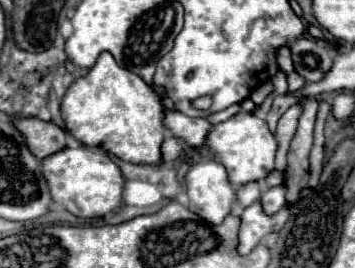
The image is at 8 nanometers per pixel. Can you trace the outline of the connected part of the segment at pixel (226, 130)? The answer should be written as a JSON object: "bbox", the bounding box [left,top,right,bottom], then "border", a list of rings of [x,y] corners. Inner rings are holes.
{"bbox":[182,112,276,186],"border":[[[250,112],[244,114],[236,114],[232,118],[228,118],[226,122],[216,124],[210,132],[208,138],[204,140],[204,144],[200,148],[192,148],[192,146],[184,146],[182,154],[186,154],[186,160],[196,160],[196,158],[210,158],[220,162],[226,170],[228,170],[228,180],[234,186],[252,182],[252,180],[262,180],[266,178],[266,174],[270,170],[274,170],[274,156],[276,156],[276,138],[274,134],[268,130],[268,124]]]}

